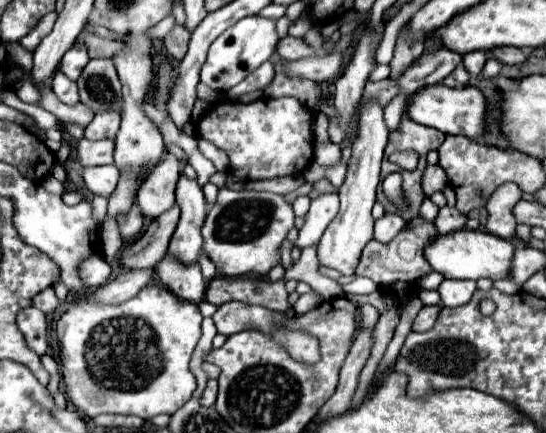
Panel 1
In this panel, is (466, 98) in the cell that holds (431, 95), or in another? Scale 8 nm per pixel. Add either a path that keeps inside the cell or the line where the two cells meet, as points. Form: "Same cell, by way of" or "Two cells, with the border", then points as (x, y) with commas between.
Same cell, by way of (449, 96)

